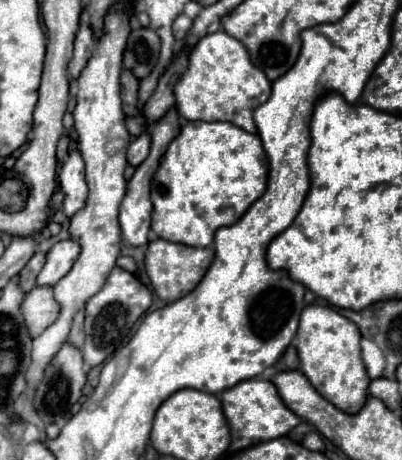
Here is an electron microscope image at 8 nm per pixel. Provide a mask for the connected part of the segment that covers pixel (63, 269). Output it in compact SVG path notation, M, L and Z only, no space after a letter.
M66 239L66 241L58 241L46 257L46 265L38 275L38 285L56 285L74 265L74 261L78 259L82 247L78 241L74 239Z

